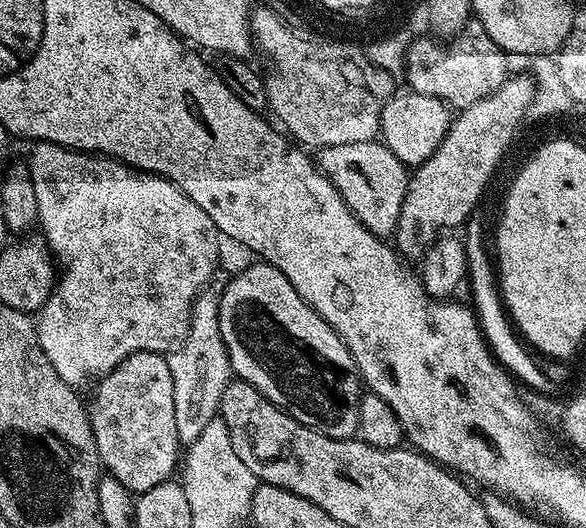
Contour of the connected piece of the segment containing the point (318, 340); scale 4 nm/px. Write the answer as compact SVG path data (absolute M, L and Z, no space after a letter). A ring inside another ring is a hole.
M266 262L254 263L241 269L221 288L219 297L219 333L229 354L232 373L249 382L265 399L288 412L297 422L329 438L352 439L359 431L361 377L345 342L331 329L329 322L293 290L281 270Z

